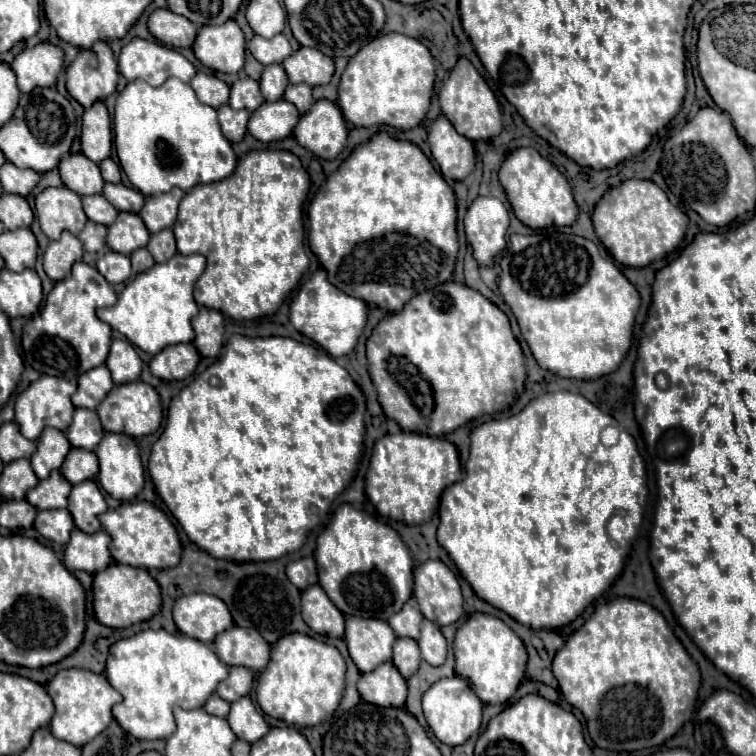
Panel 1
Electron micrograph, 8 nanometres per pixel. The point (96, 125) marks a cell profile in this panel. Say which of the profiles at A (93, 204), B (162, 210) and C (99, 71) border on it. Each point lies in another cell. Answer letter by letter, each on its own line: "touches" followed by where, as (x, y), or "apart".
A: apart
B: apart
C: touches (95, 103)

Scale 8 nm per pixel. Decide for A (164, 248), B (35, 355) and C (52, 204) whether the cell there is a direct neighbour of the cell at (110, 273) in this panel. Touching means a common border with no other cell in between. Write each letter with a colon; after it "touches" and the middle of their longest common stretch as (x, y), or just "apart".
A: apart
B: touches (103, 276)
C: apart

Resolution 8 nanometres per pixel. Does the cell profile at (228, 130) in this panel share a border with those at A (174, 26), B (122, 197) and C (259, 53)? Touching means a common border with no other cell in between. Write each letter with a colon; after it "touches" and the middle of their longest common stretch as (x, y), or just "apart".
A: apart
B: apart
C: apart

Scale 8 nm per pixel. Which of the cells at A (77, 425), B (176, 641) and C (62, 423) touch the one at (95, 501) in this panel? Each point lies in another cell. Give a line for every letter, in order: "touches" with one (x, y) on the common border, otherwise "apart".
A: apart
B: apart
C: apart

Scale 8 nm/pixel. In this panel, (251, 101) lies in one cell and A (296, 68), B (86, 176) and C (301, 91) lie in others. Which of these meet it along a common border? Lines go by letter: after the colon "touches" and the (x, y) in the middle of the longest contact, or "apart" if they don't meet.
A: apart
B: apart
C: apart

